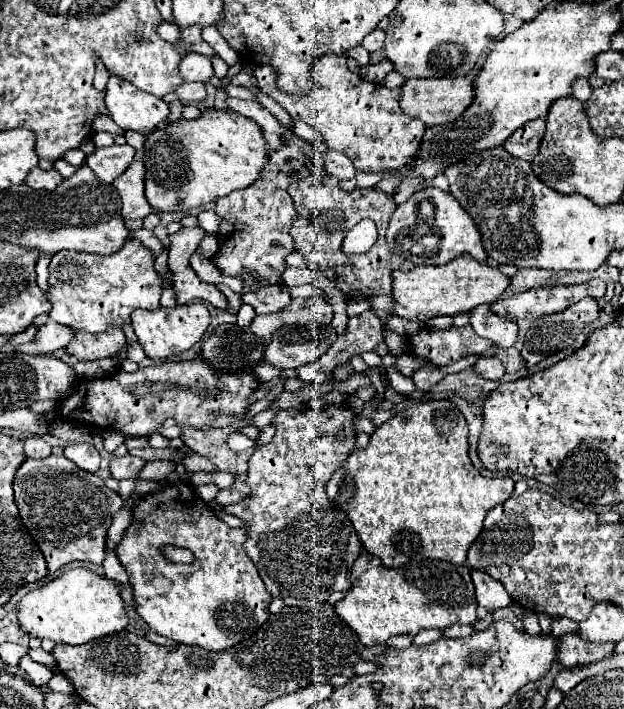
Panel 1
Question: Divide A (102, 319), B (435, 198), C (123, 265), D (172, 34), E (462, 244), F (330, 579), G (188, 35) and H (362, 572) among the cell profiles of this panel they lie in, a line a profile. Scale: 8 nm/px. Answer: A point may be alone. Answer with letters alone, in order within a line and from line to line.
A C
B E
D
F
G
H

